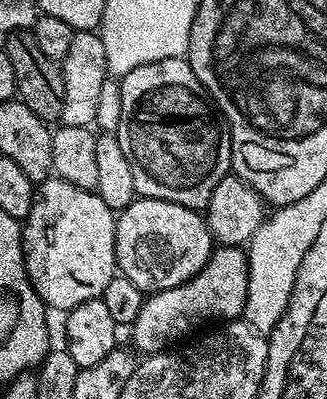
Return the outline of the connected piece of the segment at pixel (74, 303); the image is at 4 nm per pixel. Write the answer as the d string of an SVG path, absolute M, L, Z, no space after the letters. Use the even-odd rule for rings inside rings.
M58 178L43 180L33 194L33 206L22 221L23 261L31 289L39 295L48 309L56 308L60 314L81 306L81 302L98 300L102 297L105 286L117 274L115 263L115 222L116 213L105 202L101 202L99 193L81 190L69 182Z

